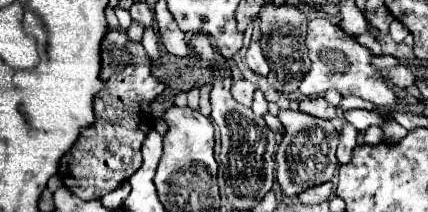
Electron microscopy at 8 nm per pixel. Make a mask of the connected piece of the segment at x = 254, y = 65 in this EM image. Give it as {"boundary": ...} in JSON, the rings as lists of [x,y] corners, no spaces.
{"boundary":[[[252,41],[252,43],[250,43],[250,47],[248,47],[248,51],[246,51],[246,57],[248,57],[248,65],[250,65],[252,71],[262,73],[262,75],[268,73],[268,63],[266,63],[266,59],[264,59],[264,55],[262,55],[262,47],[260,47],[258,41]]]}

